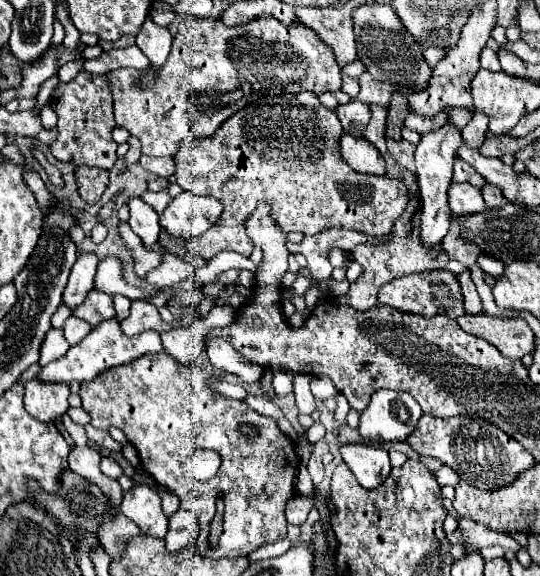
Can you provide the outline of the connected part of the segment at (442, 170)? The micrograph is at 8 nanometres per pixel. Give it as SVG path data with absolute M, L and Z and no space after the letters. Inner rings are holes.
M452 124L442 126L440 130L422 134L420 144L416 146L416 178L420 184L420 194L422 194L422 218L420 218L420 244L430 248L440 244L440 240L448 234L450 230L450 206L446 202L446 186L452 182L452 164L454 164L454 154L458 146L462 144L460 130L454 128Z

